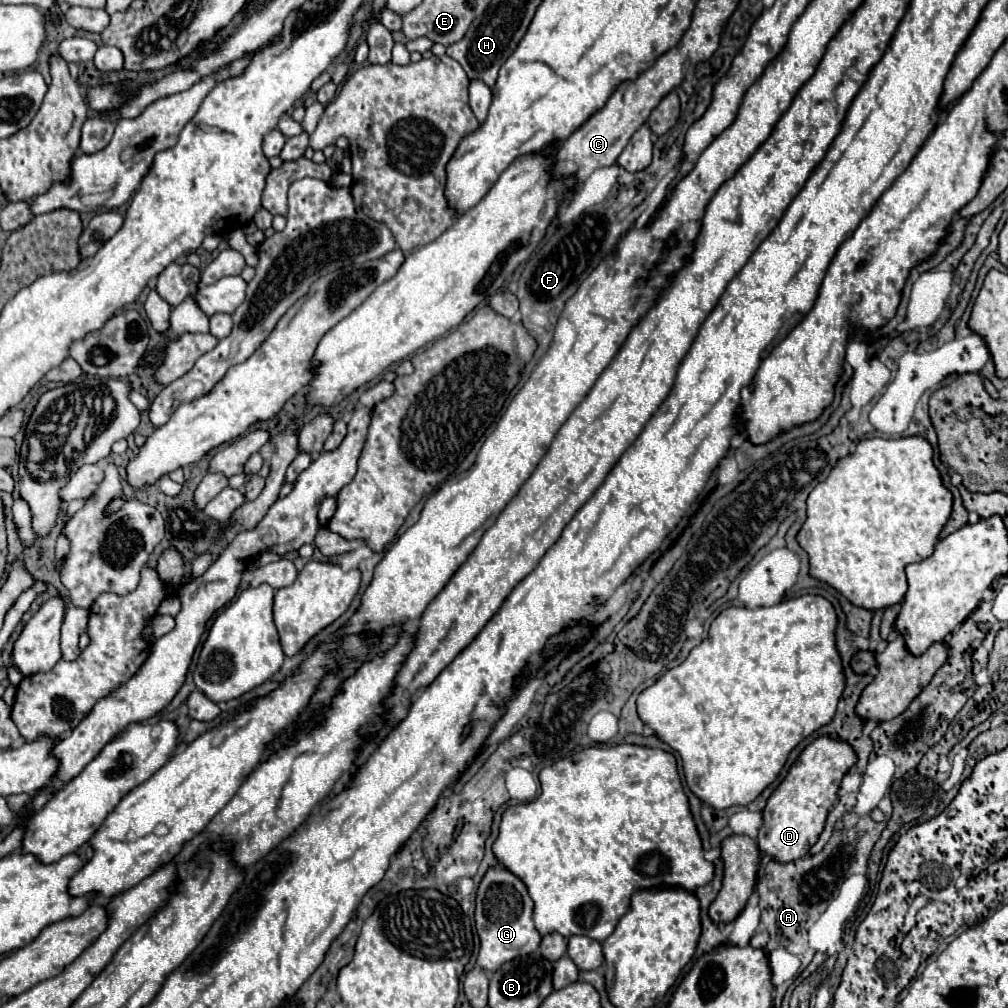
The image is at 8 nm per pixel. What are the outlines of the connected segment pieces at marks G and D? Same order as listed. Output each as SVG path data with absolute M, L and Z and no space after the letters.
M496 865L488 869L488 873L482 877L476 893L476 929L480 935L480 953L478 953L478 965L494 973L502 963L512 961L514 957L534 953L540 947L542 935L536 931L532 923L532 899L528 895L528 889L524 883L512 875L506 867Z
M818 737L814 739L790 767L786 779L778 785L778 789L770 795L762 815L764 823L756 837L760 851L772 855L776 861L796 861L808 855L810 847L818 841L824 831L826 817L836 803L836 795L840 791L840 783L850 767L856 765L856 751L848 747L842 739Z

